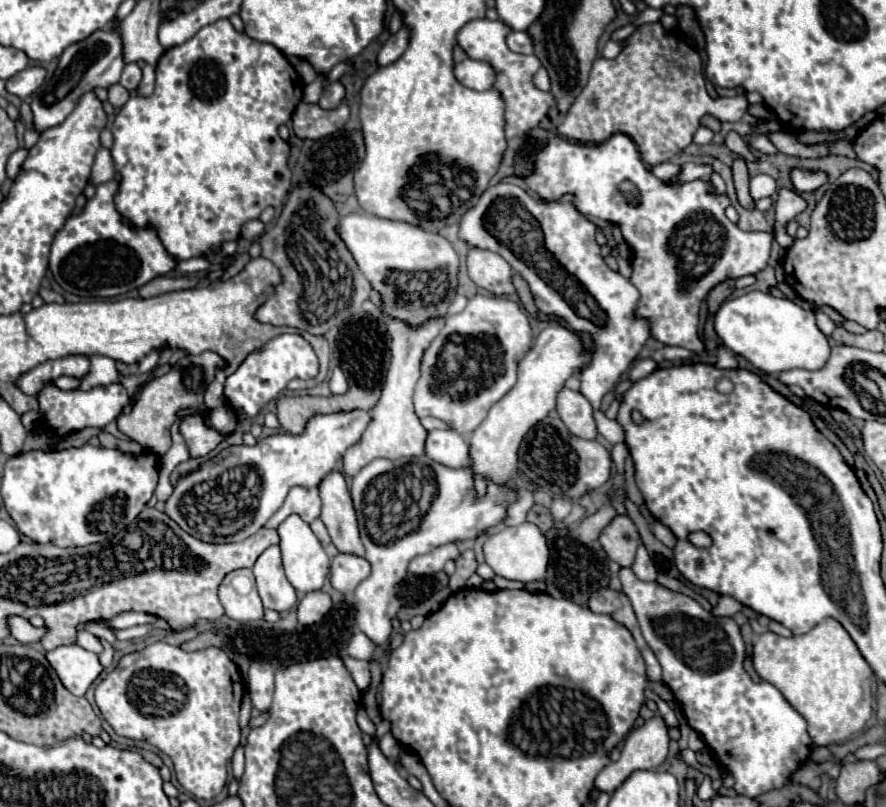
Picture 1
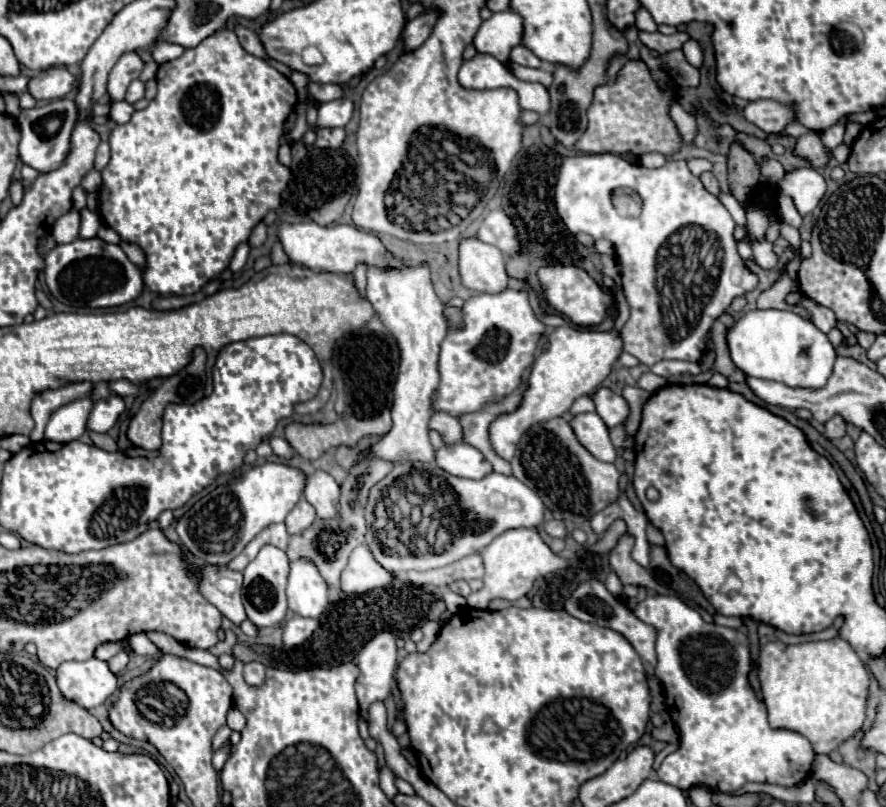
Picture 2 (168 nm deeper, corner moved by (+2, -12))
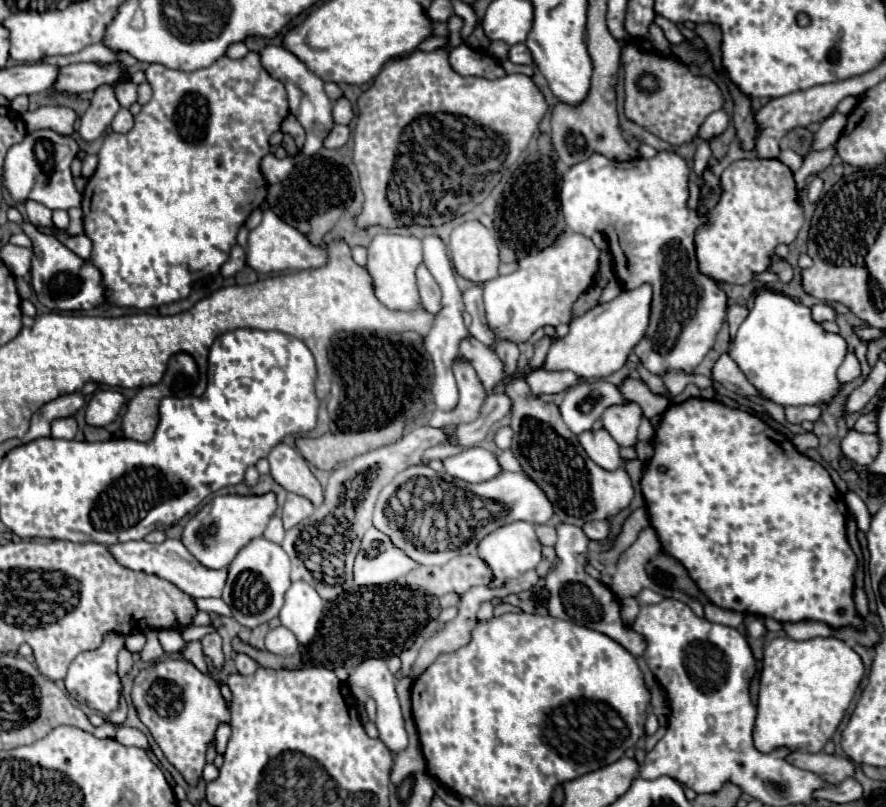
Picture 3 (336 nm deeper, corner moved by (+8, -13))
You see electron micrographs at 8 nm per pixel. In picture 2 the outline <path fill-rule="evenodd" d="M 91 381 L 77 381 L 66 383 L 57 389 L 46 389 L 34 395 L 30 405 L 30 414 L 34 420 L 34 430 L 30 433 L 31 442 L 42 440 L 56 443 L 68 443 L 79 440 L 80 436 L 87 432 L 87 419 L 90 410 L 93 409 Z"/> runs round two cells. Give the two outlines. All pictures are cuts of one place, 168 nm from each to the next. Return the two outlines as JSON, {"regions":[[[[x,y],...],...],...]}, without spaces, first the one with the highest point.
{"regions":[[[[77,381],[66,383],[57,389],[46,389],[34,395],[30,405],[30,414],[34,420],[34,430],[30,433],[31,442],[44,440],[45,427],[48,424],[50,415],[58,407],[80,399],[93,390],[91,381]]],[[[89,393],[58,407],[50,415],[44,431],[44,440],[56,443],[79,440],[80,436],[87,432],[88,415],[93,409],[92,397],[93,395]]]]}

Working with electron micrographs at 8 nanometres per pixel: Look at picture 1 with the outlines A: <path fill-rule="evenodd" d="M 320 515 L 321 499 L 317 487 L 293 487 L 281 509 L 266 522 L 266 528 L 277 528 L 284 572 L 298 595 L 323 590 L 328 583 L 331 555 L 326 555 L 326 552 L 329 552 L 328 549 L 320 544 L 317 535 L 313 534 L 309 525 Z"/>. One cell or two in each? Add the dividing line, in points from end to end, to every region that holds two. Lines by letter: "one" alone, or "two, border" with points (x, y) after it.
A: two, border (309, 523), (297, 514), (291, 514), (277, 528)

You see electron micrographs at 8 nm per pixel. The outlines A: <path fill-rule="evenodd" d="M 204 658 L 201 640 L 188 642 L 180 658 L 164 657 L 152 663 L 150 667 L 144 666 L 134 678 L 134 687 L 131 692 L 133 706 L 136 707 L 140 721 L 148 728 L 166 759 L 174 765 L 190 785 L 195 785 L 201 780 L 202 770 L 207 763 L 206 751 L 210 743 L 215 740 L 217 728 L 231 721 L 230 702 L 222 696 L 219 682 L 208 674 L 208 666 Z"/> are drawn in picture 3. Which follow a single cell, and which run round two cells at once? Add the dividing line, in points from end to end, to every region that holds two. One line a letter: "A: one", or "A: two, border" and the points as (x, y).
A: two, border (180, 658), (184, 657), (190, 660), (203, 673), (207, 674)

